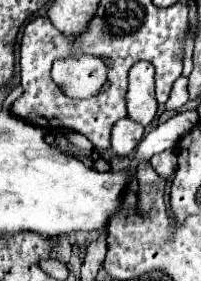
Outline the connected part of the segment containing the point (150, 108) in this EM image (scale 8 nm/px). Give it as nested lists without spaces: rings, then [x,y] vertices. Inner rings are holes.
[[[140,61],[130,69],[128,79],[128,117],[146,127],[152,123],[158,111],[154,97],[154,69],[150,63]]]

